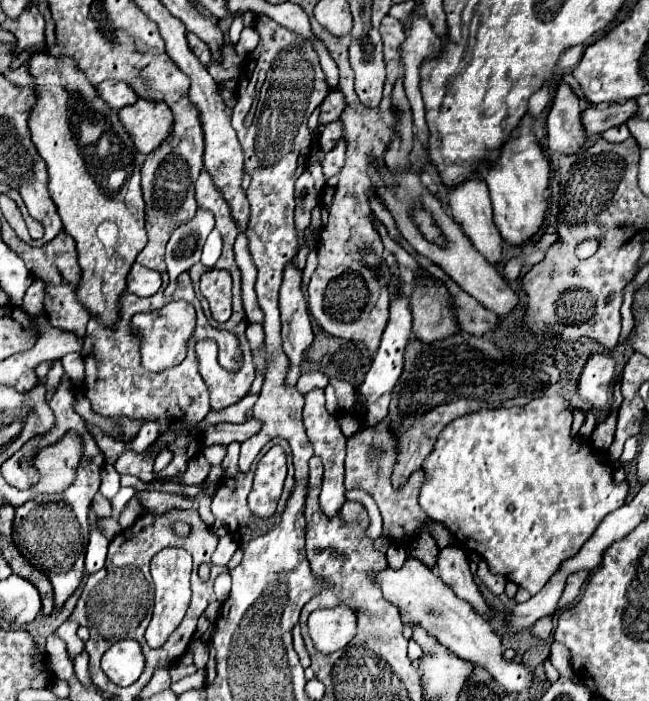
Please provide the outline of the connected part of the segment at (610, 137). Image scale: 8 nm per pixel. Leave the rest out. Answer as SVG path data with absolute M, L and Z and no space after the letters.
M619 125L619 127L607 129L601 137L605 141L611 141L611 143L621 143L621 141L625 141L629 137L629 129L627 129L627 125Z

